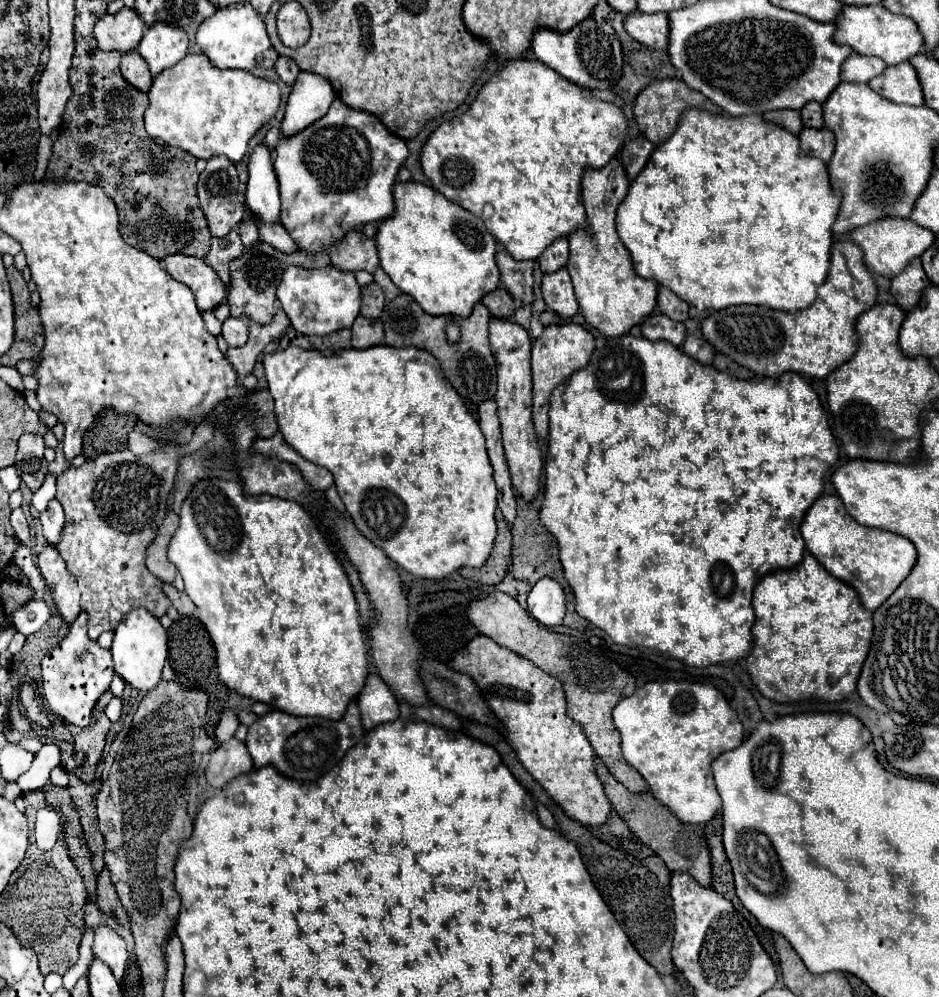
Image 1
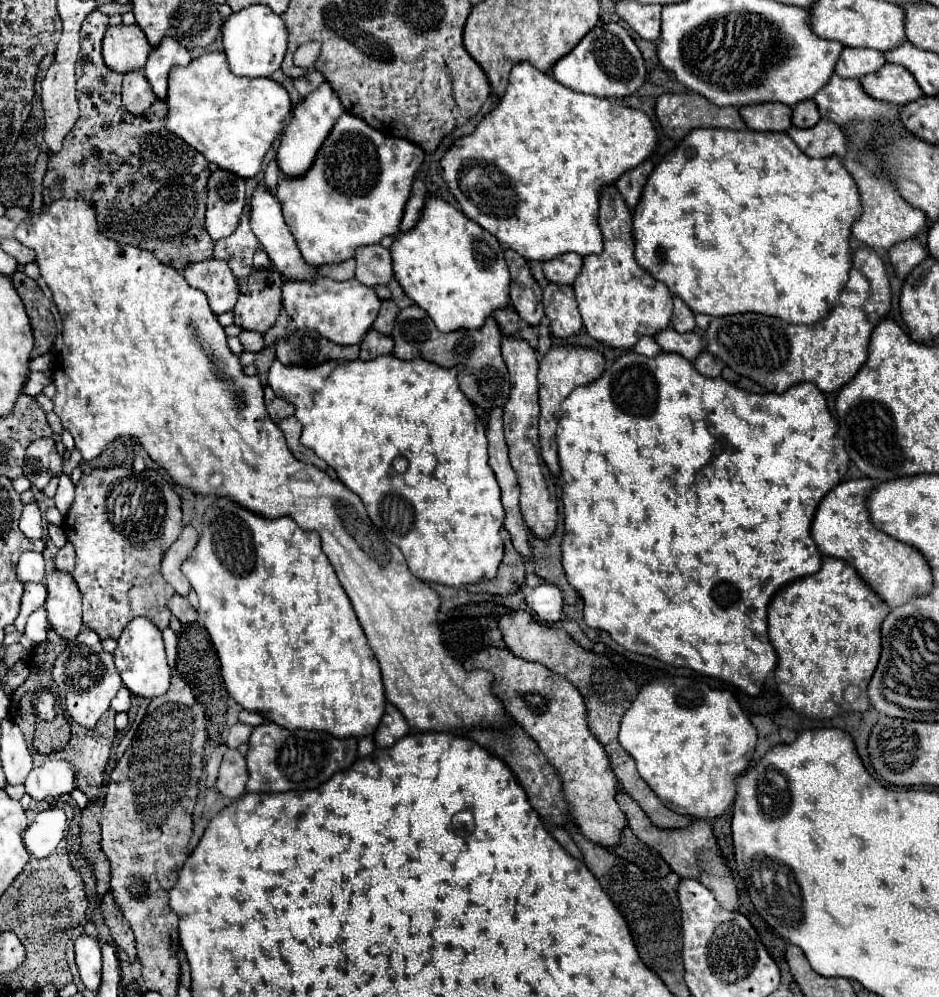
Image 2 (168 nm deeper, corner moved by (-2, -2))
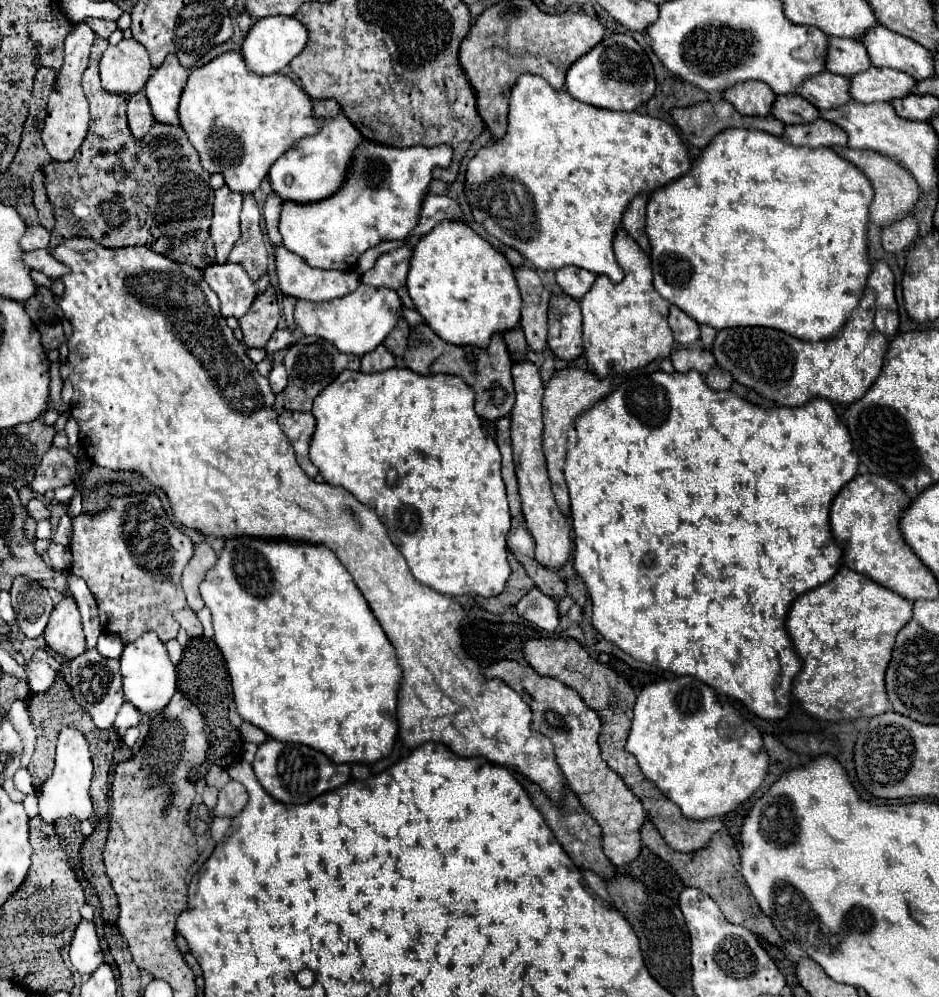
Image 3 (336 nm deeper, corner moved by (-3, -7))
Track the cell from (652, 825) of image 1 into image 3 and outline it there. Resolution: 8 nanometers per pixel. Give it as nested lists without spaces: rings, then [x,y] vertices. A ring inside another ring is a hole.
[[[647,822],[643,826],[643,832],[641,832],[641,838],[643,838],[643,844],[655,852],[659,858],[663,858],[671,868],[675,868],[675,872],[681,876],[681,880],[685,882],[685,886],[691,886],[691,888],[699,888],[703,890],[705,894],[709,894],[719,910],[723,912],[723,916],[733,922],[733,924],[739,924],[743,928],[747,928],[749,932],[753,932],[755,936],[761,936],[765,938],[767,942],[771,944],[777,944],[779,948],[785,946],[783,938],[779,936],[779,932],[775,930],[773,922],[765,916],[765,912],[759,908],[757,900],[753,898],[751,890],[747,888],[743,876],[741,876],[741,866],[739,866],[739,856],[737,856],[737,844],[735,840],[727,834],[727,832],[721,832],[721,834],[715,834],[711,844],[703,850],[697,850],[693,854],[681,854],[681,852],[675,852],[673,848],[667,846],[667,842],[661,838],[659,830]]]

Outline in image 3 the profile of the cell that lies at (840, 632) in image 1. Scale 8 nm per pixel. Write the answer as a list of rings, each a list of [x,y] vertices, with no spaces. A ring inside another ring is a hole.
[[[845,566],[831,582],[799,596],[789,610],[787,632],[803,660],[803,670],[793,682],[793,694],[803,708],[811,716],[831,722],[873,718],[891,710],[885,690],[885,670],[895,636],[899,628],[909,624],[911,612],[911,600]]]

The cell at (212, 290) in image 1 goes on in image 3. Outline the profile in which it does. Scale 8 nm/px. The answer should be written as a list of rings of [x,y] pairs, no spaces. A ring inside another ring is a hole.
[[[213,264],[205,268],[205,280],[217,292],[225,318],[233,316],[239,320],[255,302],[255,282],[239,264]]]

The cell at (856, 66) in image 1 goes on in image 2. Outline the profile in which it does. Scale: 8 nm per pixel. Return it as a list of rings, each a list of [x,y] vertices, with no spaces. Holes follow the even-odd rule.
[[[844,47],[838,63],[836,63],[836,73],[840,77],[848,79],[860,79],[864,75],[876,73],[882,65],[886,63],[884,55],[874,51],[874,49],[850,49]]]

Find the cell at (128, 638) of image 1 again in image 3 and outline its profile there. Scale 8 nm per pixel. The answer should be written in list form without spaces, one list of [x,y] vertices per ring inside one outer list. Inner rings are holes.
[[[155,632],[143,634],[139,640],[125,646],[121,656],[121,674],[123,674],[123,692],[125,700],[131,702],[141,714],[161,712],[177,690],[177,672],[171,664],[165,644],[155,636]]]

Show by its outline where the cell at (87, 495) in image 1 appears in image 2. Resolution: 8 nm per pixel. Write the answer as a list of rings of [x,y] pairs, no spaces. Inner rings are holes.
[[[116,465],[110,469],[94,469],[78,481],[76,499],[64,517],[64,531],[76,549],[72,577],[82,593],[84,627],[98,633],[100,639],[118,639],[126,623],[138,615],[148,617],[160,629],[168,627],[172,613],[166,603],[174,595],[174,589],[160,575],[160,559],[182,531],[180,505],[182,497],[156,469],[134,473],[132,467]]]

